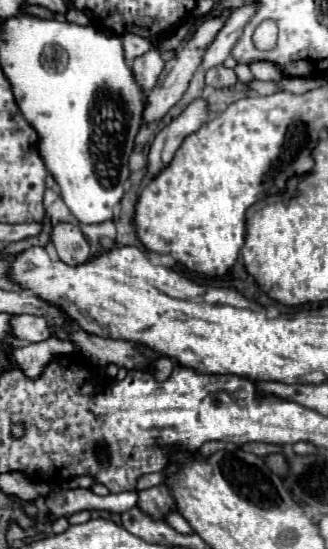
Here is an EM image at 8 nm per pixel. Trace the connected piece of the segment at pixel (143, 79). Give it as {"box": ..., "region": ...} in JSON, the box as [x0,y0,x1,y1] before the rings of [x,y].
{"box":[130,50,164,92],"region":[[[150,50],[144,56],[138,56],[130,68],[132,68],[134,80],[140,86],[140,90],[150,92],[160,76],[160,72],[164,70],[164,60],[160,58],[158,50]]]}

